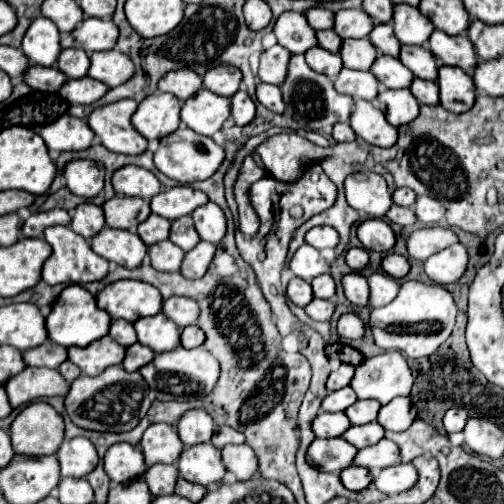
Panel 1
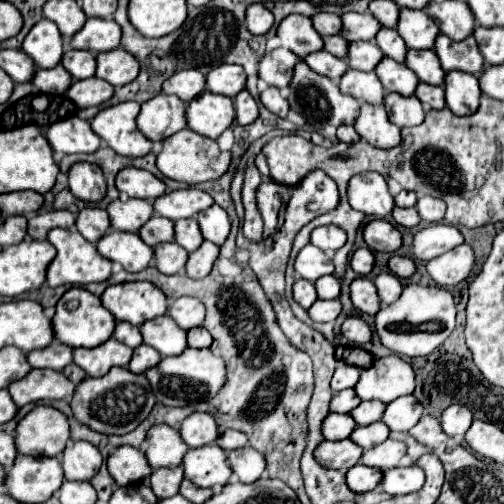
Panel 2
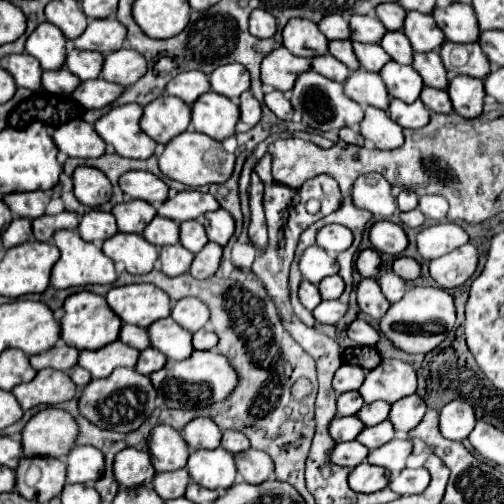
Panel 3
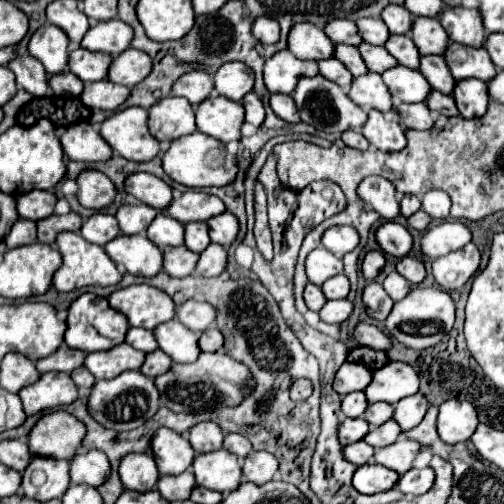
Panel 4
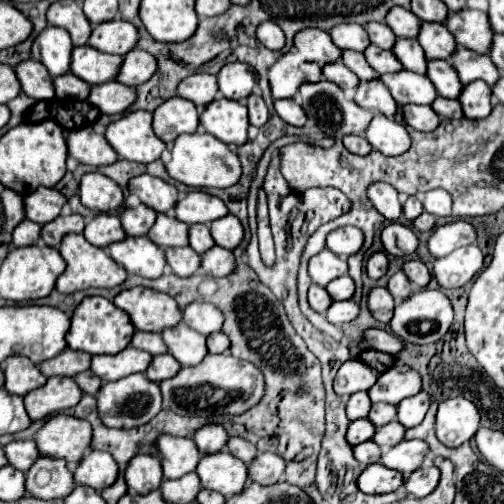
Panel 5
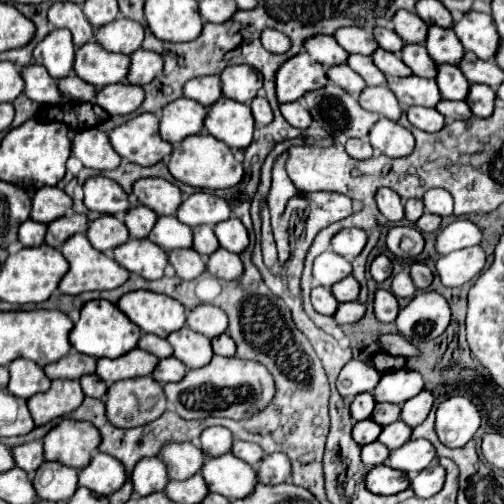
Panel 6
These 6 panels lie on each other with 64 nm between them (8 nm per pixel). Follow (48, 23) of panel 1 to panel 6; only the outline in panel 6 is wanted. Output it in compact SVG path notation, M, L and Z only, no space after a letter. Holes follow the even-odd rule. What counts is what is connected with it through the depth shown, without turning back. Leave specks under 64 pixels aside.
M52 30L34 48L34 62L42 64L52 78L64 78L72 72L74 44L68 30Z

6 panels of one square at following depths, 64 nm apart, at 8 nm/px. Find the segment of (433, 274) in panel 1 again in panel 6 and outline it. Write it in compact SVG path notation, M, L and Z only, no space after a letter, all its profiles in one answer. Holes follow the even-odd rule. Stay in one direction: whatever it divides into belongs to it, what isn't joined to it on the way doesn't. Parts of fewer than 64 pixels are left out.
M470 246L440 256L440 260L436 262L436 270L442 284L454 288L472 280L484 268L484 264L486 264L484 250L480 246Z

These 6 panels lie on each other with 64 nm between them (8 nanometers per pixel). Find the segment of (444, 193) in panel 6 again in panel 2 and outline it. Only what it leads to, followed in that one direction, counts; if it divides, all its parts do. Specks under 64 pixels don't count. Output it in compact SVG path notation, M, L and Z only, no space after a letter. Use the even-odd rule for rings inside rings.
M420 196L416 202L416 210L424 222L442 222L446 214L446 204L432 196Z

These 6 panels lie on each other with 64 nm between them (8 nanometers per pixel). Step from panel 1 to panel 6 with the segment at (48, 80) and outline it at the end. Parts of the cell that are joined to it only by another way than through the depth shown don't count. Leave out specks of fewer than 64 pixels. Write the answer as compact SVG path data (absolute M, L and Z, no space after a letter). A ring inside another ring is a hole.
M70 72L66 78L58 80L58 90L60 90L62 98L76 100L76 102L92 102L96 96L96 86L86 84L74 72Z

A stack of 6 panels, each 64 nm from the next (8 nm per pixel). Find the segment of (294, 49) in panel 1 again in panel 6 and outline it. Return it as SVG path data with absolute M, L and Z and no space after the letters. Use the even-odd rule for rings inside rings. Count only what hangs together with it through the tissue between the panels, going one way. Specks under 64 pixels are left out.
M316 34L306 38L302 44L302 50L324 66L344 64L348 58L348 52L344 52L344 48L336 44L334 36L326 36L326 34Z

